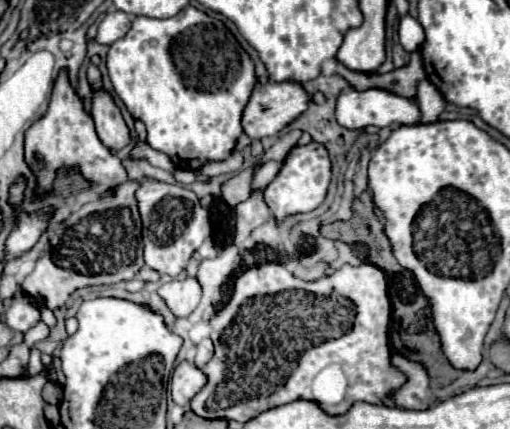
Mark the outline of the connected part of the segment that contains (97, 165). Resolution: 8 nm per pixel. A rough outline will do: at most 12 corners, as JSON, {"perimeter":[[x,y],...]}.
{"perimeter":[[60,71],[26,131],[26,161],[48,191],[62,165],[98,185],[126,181]]}

